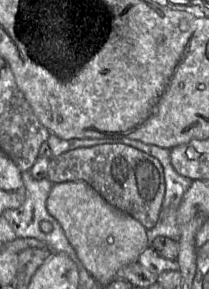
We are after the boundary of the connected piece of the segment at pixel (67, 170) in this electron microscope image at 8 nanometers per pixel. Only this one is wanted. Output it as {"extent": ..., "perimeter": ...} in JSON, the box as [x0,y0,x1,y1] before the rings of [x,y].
{"extent":[47,144,166,230],"perimeter":[[[122,144],[77,148],[52,157],[47,179],[53,184],[86,182],[110,205],[131,215],[147,230],[158,222],[166,190],[161,163],[138,149]]]}

